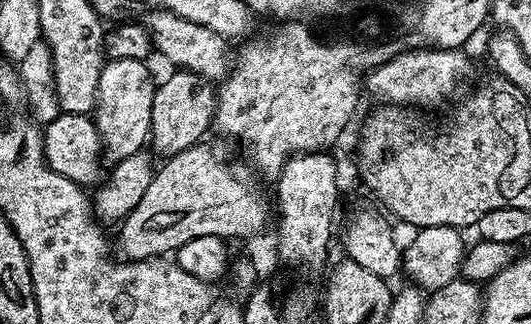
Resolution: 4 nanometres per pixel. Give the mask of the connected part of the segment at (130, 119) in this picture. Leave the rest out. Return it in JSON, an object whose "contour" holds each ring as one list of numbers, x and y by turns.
{"contour":[[112,59,102,67,97,86,95,122,101,135,103,155,106,160,116,161,131,157,149,143,151,129,151,101,155,101,155,78,153,79,144,60]]}

